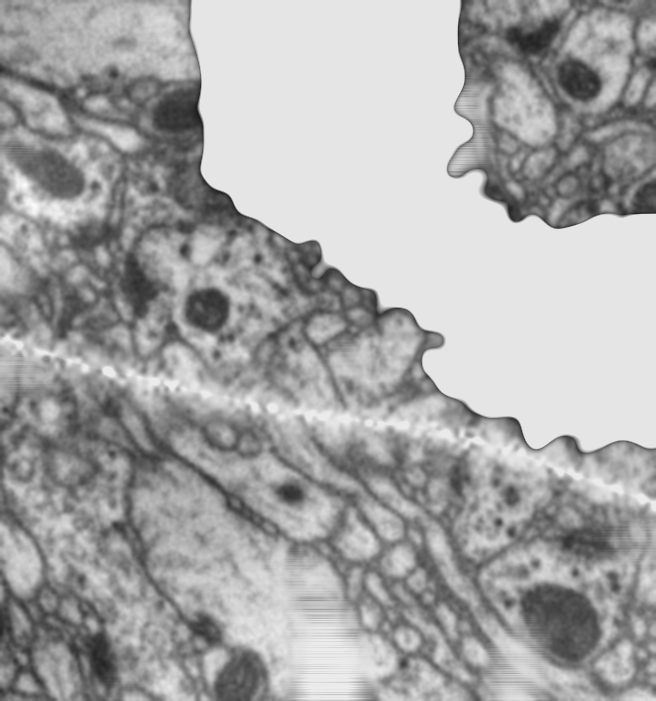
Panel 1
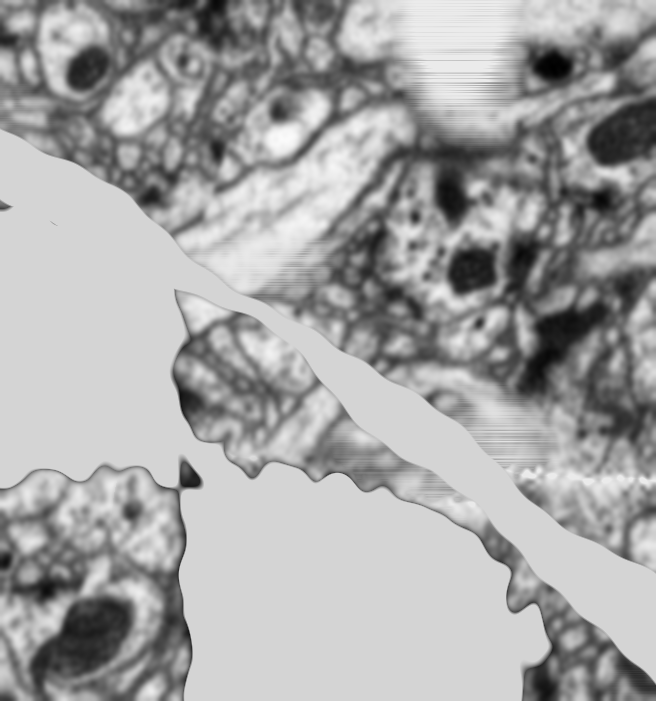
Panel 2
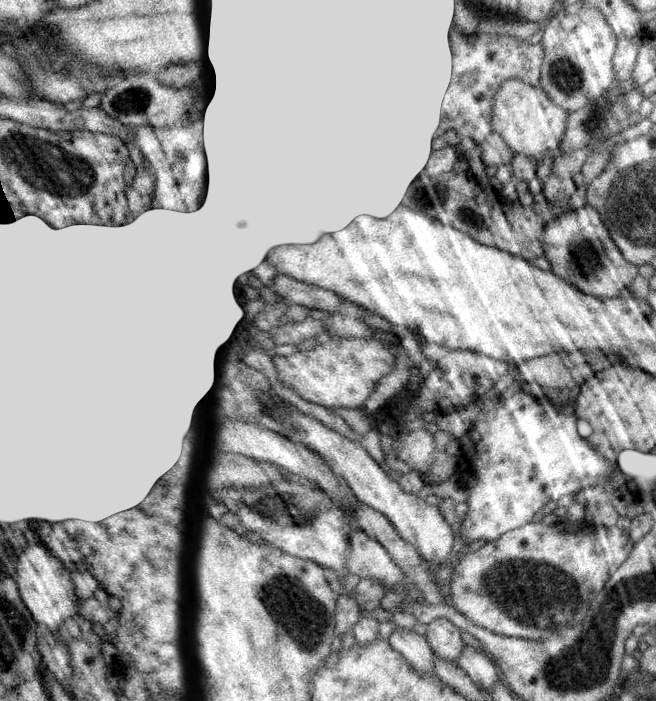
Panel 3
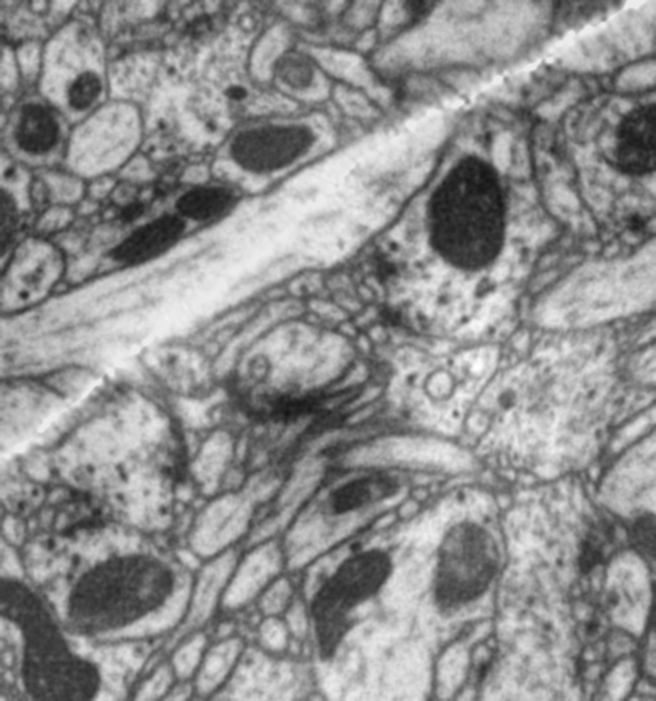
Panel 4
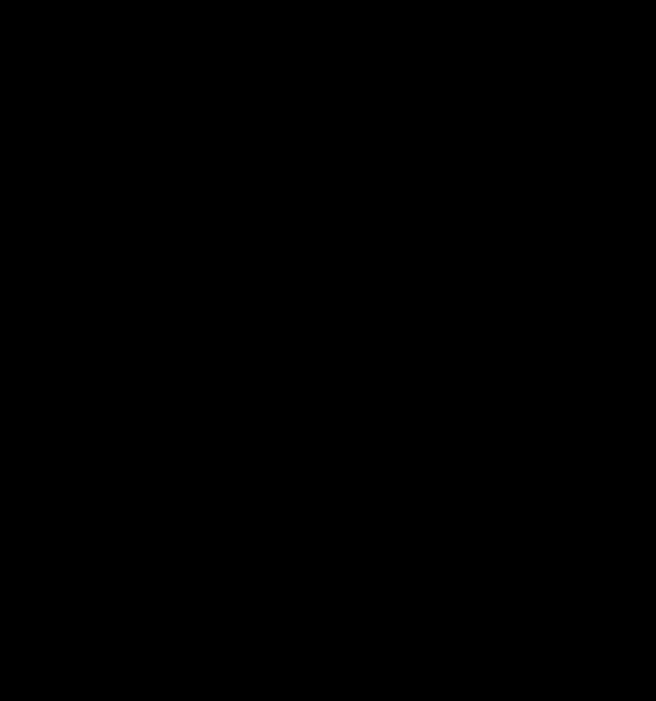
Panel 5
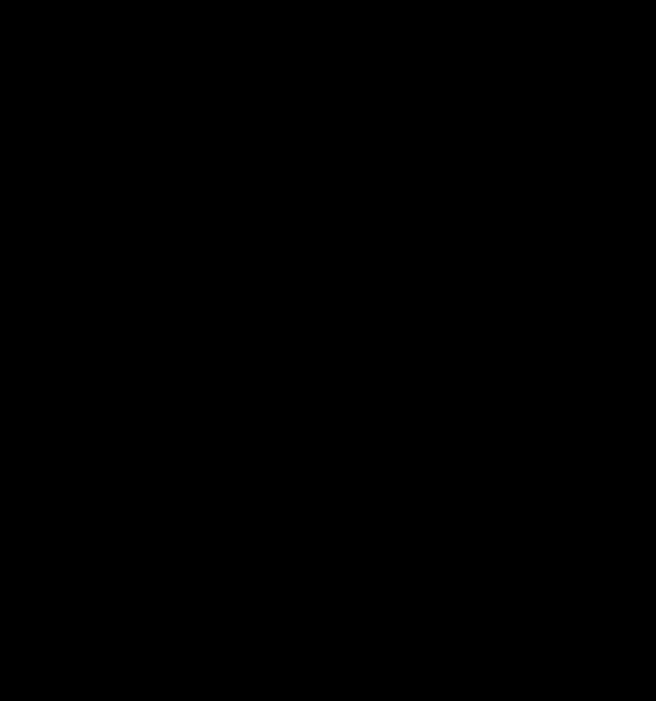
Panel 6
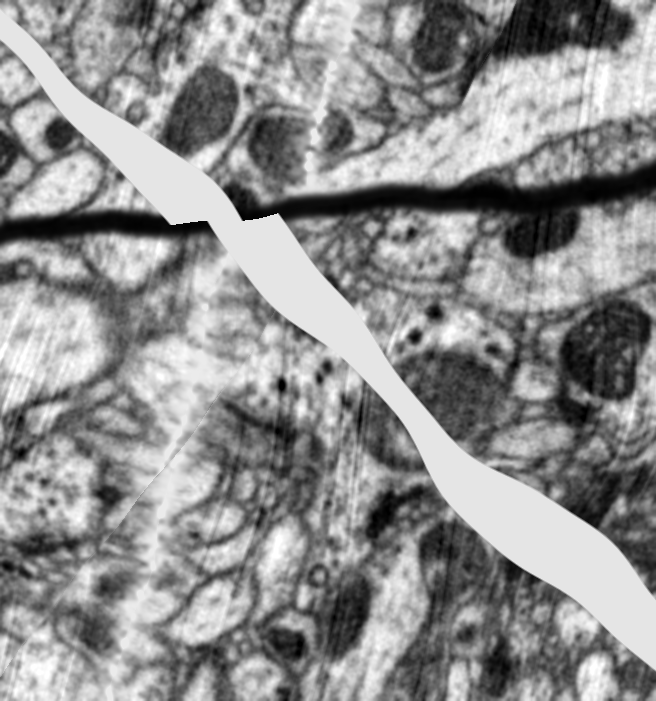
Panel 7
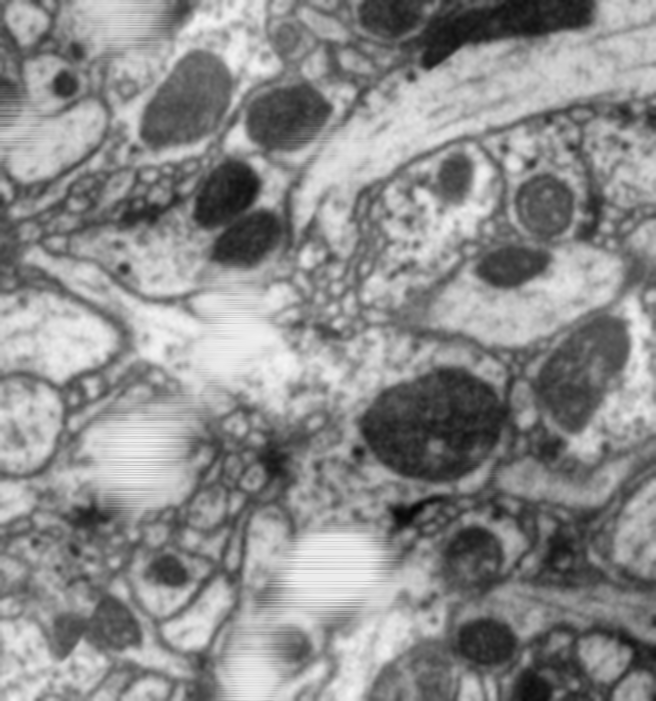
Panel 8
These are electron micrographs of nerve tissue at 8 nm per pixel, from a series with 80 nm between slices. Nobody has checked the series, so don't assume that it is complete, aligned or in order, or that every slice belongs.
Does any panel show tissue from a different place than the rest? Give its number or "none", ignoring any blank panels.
none

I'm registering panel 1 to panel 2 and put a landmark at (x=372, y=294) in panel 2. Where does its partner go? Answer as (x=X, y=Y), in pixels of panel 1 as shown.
(x=299, y=327)

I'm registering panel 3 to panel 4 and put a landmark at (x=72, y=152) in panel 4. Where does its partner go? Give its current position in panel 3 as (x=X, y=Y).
(x=564, y=134)

